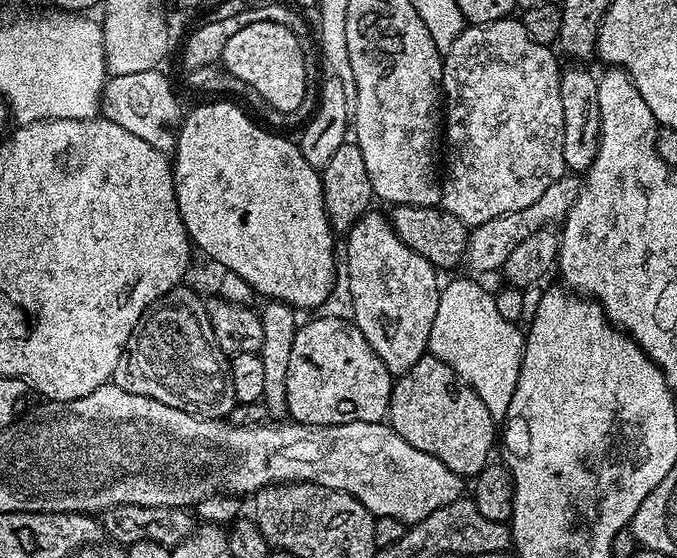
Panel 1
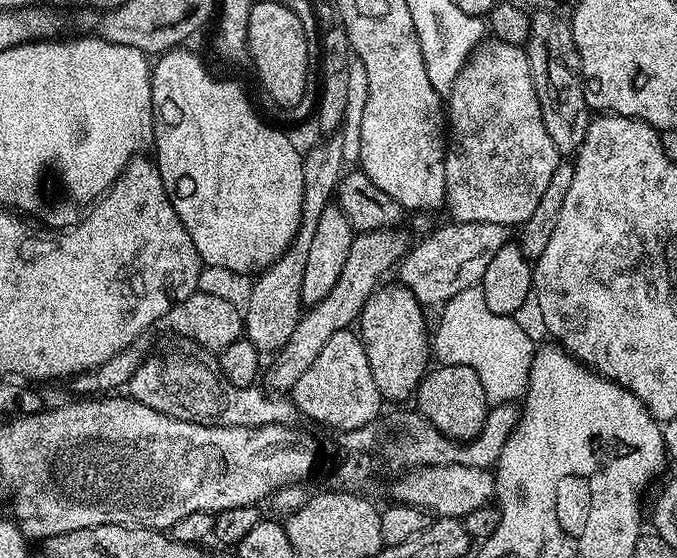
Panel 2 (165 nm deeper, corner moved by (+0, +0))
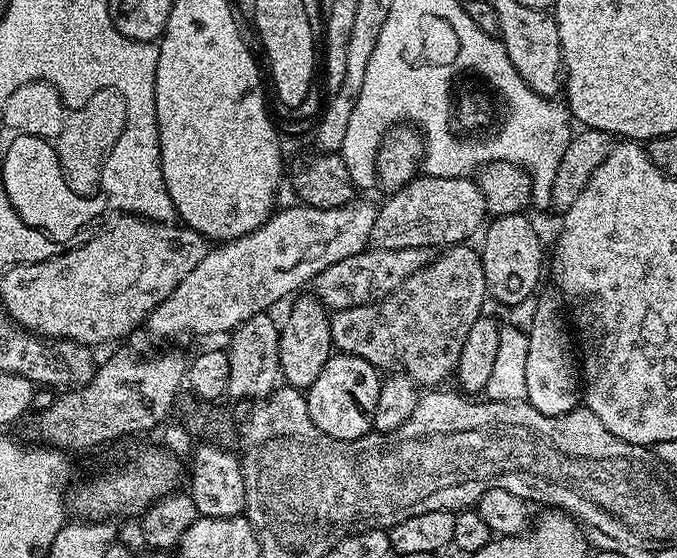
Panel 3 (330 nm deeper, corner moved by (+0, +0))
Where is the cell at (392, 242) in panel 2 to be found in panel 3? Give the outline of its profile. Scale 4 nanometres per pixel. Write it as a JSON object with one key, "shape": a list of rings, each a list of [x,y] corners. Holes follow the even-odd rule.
{"shape":[[[418,174],[415,178],[407,184],[406,187],[400,188],[394,193],[391,193],[388,200],[384,204],[380,204],[376,211],[376,216],[374,220],[374,227],[371,231],[370,242],[373,247],[380,249],[392,249],[392,250],[406,250],[407,248],[426,248],[429,250],[435,249],[435,244],[440,244],[439,246],[451,246],[454,244],[463,244],[465,242],[471,241],[471,236],[481,231],[485,227],[486,219],[489,215],[488,207],[486,206],[486,198],[482,194],[479,183],[475,179],[469,178],[467,175],[461,174],[458,178],[438,178],[434,174]]]}

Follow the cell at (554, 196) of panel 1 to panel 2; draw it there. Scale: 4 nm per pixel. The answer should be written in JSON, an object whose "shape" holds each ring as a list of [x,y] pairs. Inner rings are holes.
{"shape":[[[447,222],[436,228],[421,244],[413,243],[398,264],[399,283],[418,298],[421,306],[443,306],[454,294],[475,288],[486,274],[486,266],[510,243],[509,225],[498,222]]]}

